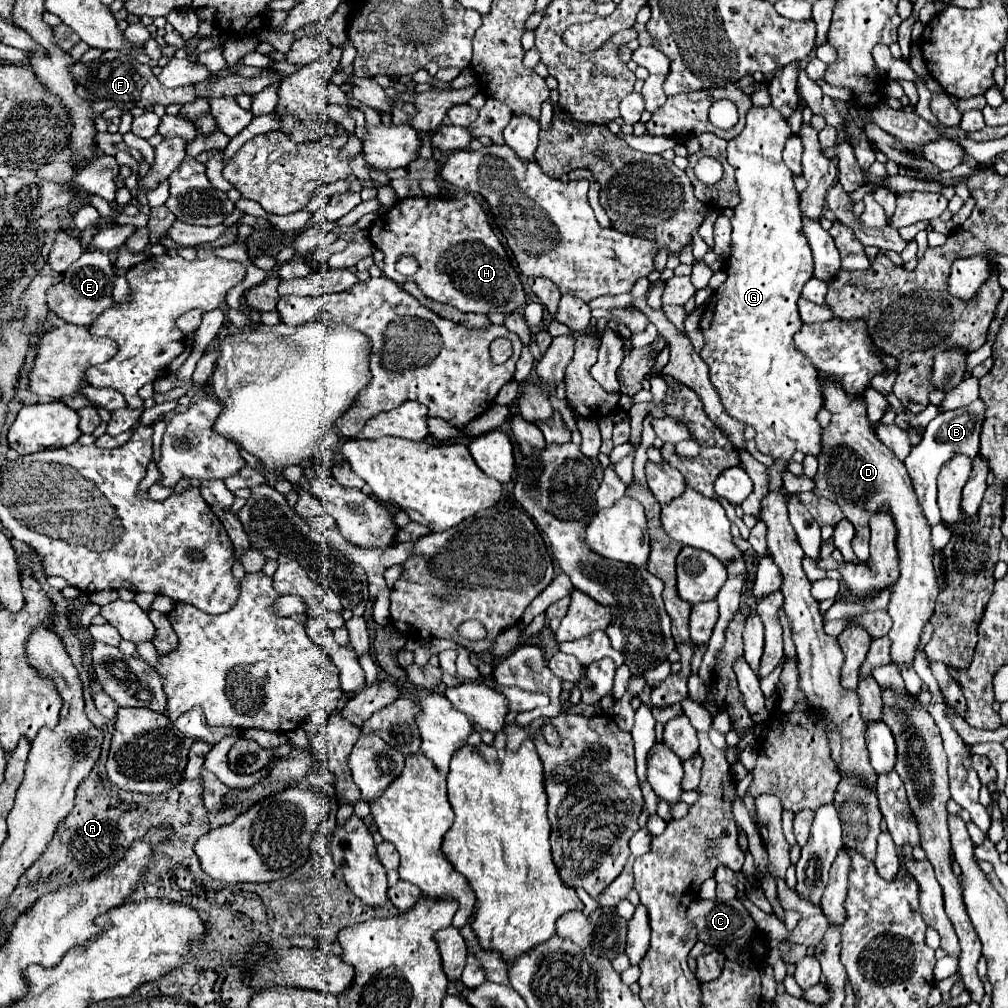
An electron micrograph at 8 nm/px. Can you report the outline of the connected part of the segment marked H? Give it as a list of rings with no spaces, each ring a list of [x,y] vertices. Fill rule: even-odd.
[[[465,195],[461,199],[401,199],[393,209],[375,219],[369,239],[385,255],[385,277],[399,285],[413,281],[433,301],[453,305],[463,313],[483,315],[493,311],[509,315],[525,305],[519,275],[513,269],[499,237],[493,233],[487,213],[475,195]],[[403,255],[413,255],[419,263],[419,271],[411,277],[405,277],[395,269],[395,263]]]

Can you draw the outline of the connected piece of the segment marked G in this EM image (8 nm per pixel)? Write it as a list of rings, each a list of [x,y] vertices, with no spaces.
[[[771,105],[751,107],[745,129],[727,145],[727,161],[735,169],[741,203],[733,209],[735,215],[731,219],[733,243],[731,255],[725,261],[729,277],[713,293],[709,307],[705,307],[699,321],[699,329],[705,337],[701,359],[709,365],[709,379],[723,401],[723,409],[739,423],[755,429],[755,445],[761,453],[785,461],[789,461],[795,451],[813,457],[821,453],[821,427],[817,423],[817,413],[823,407],[817,369],[793,343],[793,335],[803,325],[797,311],[797,299],[803,285],[813,277],[813,255],[801,229],[799,195],[793,187],[793,175],[781,157],[791,135],[787,119]]]

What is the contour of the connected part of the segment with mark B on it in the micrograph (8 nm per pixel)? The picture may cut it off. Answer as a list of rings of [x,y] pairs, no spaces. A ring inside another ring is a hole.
[[[981,399],[973,401],[971,405],[957,407],[953,411],[945,411],[945,413],[937,415],[927,425],[927,431],[925,431],[921,443],[917,447],[913,447],[911,455],[905,459],[905,467],[909,471],[919,505],[923,507],[923,517],[927,517],[927,523],[931,523],[931,527],[941,523],[941,515],[939,515],[939,507],[937,507],[937,485],[935,485],[939,469],[953,455],[963,453],[973,459],[979,453],[979,433],[981,433],[983,419],[985,419],[985,403]]]

